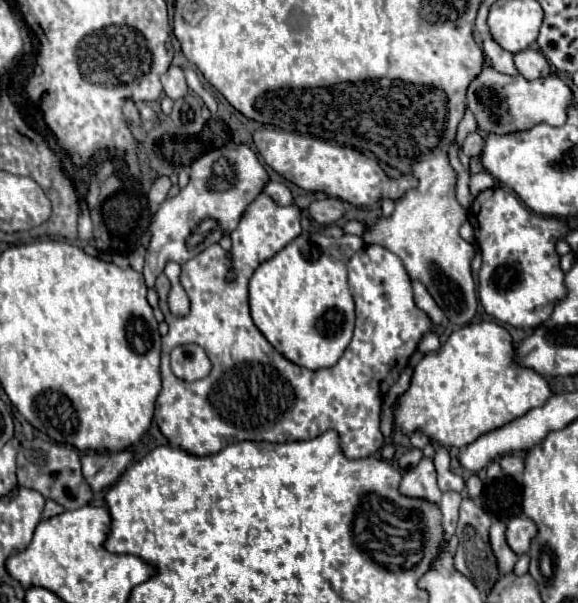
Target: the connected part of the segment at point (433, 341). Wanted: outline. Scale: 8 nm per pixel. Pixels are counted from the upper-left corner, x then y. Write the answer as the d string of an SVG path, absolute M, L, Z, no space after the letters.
M433 330L425 332L423 338L421 338L421 342L419 342L419 346L417 346L417 350L419 350L419 354L423 354L423 356L429 354L429 352L439 350L439 336L437 336L437 332L433 332Z

